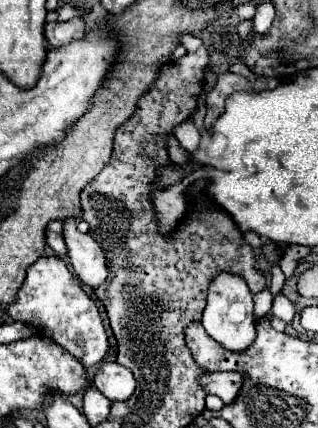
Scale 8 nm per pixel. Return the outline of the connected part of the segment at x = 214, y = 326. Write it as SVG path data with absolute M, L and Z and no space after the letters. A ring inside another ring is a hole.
M221 272L211 282L207 308L203 312L203 328L215 342L219 342L229 352L243 352L255 342L257 332L255 332L255 316L253 316L253 294L239 276Z

